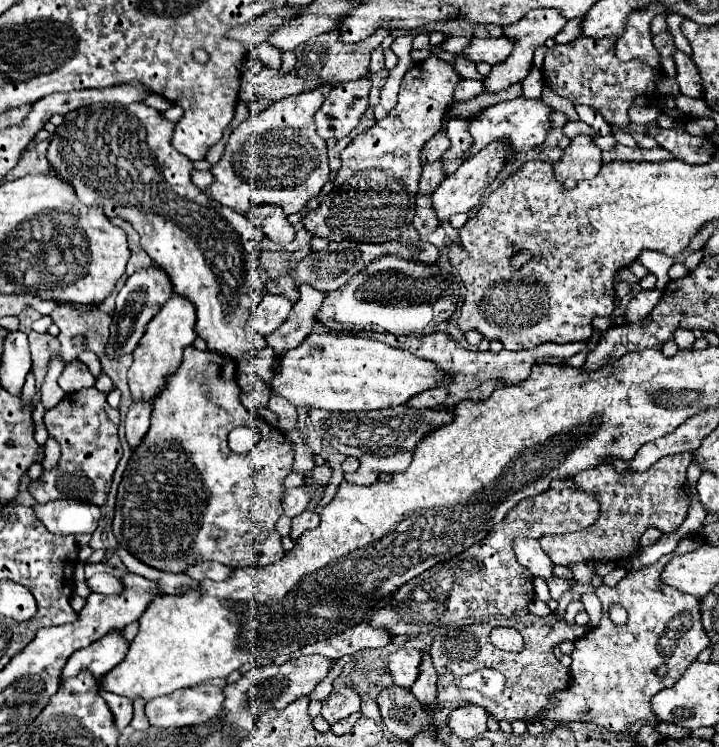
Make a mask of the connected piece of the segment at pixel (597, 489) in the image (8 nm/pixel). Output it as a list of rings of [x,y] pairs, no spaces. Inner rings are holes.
[[[678,453],[678,455],[666,455],[662,459],[658,459],[648,471],[640,473],[640,471],[632,471],[626,469],[622,473],[618,473],[614,469],[614,465],[598,465],[598,469],[586,469],[582,473],[578,473],[574,477],[574,487],[586,493],[592,493],[600,505],[600,517],[596,523],[592,523],[590,527],[584,527],[576,533],[564,533],[564,535],[544,535],[540,539],[540,545],[544,549],[544,553],[552,559],[554,565],[572,565],[578,561],[628,561],[638,549],[640,549],[640,537],[644,535],[644,531],[648,527],[658,527],[664,533],[672,533],[676,531],[690,507],[690,495],[684,487],[686,483],[686,467],[690,465],[690,453]]]

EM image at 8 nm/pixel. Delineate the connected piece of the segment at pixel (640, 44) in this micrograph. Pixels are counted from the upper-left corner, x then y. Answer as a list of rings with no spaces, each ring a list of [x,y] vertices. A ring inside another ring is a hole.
[[[652,7],[634,11],[630,15],[626,31],[616,41],[616,55],[620,57],[620,61],[642,59],[648,65],[660,65],[660,55],[652,45],[650,33],[650,21],[654,19],[654,15],[656,11],[652,11]]]

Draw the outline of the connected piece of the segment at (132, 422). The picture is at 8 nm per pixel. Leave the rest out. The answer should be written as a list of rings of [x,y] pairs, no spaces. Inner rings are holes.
[[[146,399],[134,401],[130,405],[130,411],[126,415],[126,423],[124,425],[126,425],[126,439],[128,439],[128,443],[130,443],[132,449],[142,441],[142,437],[148,431],[150,411],[152,411],[152,405]]]

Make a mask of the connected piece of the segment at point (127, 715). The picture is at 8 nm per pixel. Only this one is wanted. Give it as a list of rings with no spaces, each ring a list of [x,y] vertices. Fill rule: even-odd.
[[[100,689],[100,695],[106,699],[106,703],[110,705],[114,717],[116,717],[116,725],[118,729],[124,729],[130,721],[132,721],[132,701],[128,701],[128,697],[120,697],[116,693],[110,693],[106,689]]]

